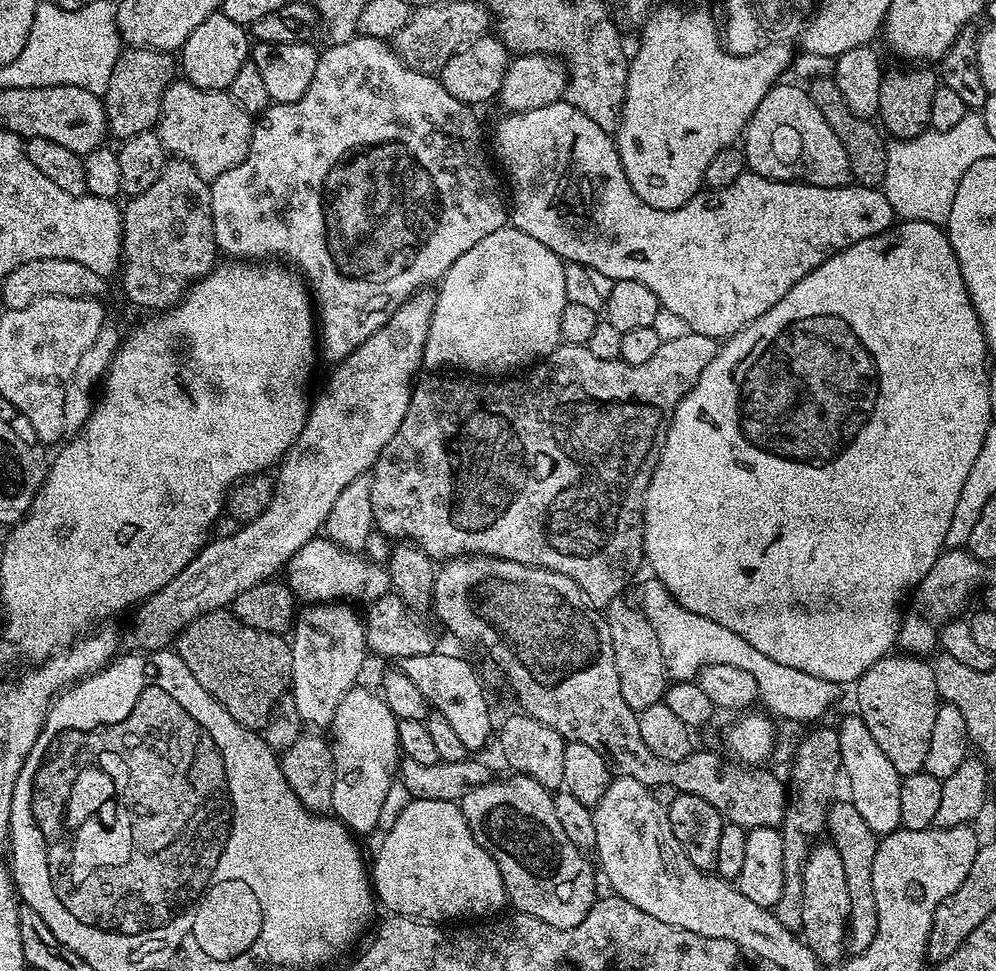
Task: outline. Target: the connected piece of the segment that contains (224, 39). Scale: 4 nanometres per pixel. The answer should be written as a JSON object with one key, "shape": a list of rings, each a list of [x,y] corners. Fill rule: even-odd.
{"shape":[[[223,14],[206,18],[186,38],[183,48],[178,52],[178,64],[182,69],[183,79],[202,90],[218,90],[219,92],[231,89],[238,70],[242,70],[242,66],[249,63],[249,60],[249,29],[238,22],[230,22],[230,18],[226,18]]]}

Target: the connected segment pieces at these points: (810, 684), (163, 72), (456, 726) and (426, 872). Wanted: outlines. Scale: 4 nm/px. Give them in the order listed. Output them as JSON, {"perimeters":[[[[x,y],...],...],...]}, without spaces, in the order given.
{"perimeters":[[[[648,578],[641,586],[638,607],[646,614],[650,626],[654,626],[654,634],[658,634],[662,662],[666,662],[669,681],[696,680],[706,666],[738,666],[747,670],[758,682],[759,703],[765,704],[763,707],[769,713],[774,712],[786,720],[812,720],[808,722],[819,721],[816,719],[831,704],[838,703],[846,692],[845,685],[838,682],[814,678],[814,674],[806,674],[802,670],[794,670],[794,666],[782,666],[782,662],[766,658],[766,654],[754,650],[746,638],[738,638],[734,630],[726,630],[726,626],[710,618],[702,618],[702,614],[694,614],[694,610],[686,610],[686,606],[679,604],[660,580]]],[[[133,46],[121,51],[110,73],[110,86],[106,86],[102,97],[108,131],[113,137],[117,136],[117,141],[129,140],[134,138],[134,134],[150,132],[157,127],[164,91],[173,83],[172,71],[177,71],[177,68],[177,61],[167,51]]],[[[433,650],[430,654],[422,654],[421,656],[407,656],[402,661],[402,671],[406,674],[406,678],[411,678],[414,686],[418,686],[418,690],[422,690],[422,694],[428,699],[429,705],[438,714],[442,714],[442,718],[446,718],[446,722],[450,722],[450,726],[458,733],[458,738],[468,747],[469,753],[476,754],[480,747],[488,740],[488,735],[493,735],[494,720],[492,724],[492,712],[488,709],[488,696],[484,693],[484,684],[480,681],[480,676],[463,660],[460,656],[451,656],[448,652],[440,652]]],[[[411,799],[393,828],[385,831],[382,837],[384,841],[376,852],[376,861],[370,864],[370,879],[375,899],[379,903],[381,900],[389,913],[412,916],[425,922],[460,922],[463,916],[484,918],[499,913],[499,908],[505,907],[504,883],[498,862],[494,862],[494,858],[490,858],[490,854],[478,846],[457,801]]]]}

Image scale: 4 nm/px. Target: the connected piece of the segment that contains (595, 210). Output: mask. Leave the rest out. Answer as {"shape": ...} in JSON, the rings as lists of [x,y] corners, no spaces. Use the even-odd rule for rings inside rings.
{"shape":[[[557,102],[534,110],[514,112],[505,115],[505,117],[505,120],[500,124],[500,129],[496,132],[494,156],[498,164],[498,159],[500,159],[500,164],[504,167],[505,173],[503,172],[503,175],[506,177],[507,187],[510,189],[511,227],[530,234],[530,238],[538,238],[538,242],[542,242],[542,246],[554,250],[554,254],[558,254],[565,262],[575,262],[585,268],[593,268],[614,281],[642,282],[642,286],[654,290],[661,309],[678,314],[678,318],[682,318],[687,323],[690,332],[697,332],[703,336],[715,336],[717,338],[733,336],[735,332],[739,332],[750,322],[754,322],[762,314],[766,314],[766,310],[770,310],[770,306],[774,306],[778,302],[778,298],[787,294],[790,286],[802,282],[802,278],[806,278],[806,274],[810,274],[818,266],[822,266],[822,262],[826,262],[843,248],[849,248],[854,242],[862,242],[862,238],[874,238],[874,234],[882,234],[894,223],[894,213],[890,202],[879,187],[849,182],[840,188],[823,188],[813,184],[762,178],[757,172],[751,170],[745,170],[741,176],[734,178],[734,182],[730,182],[730,186],[701,190],[694,198],[690,198],[690,202],[686,202],[674,210],[658,210],[646,202],[642,202],[642,198],[638,198],[638,194],[634,194],[634,190],[630,186],[630,178],[626,178],[626,170],[620,161],[615,139],[609,134],[609,131],[598,126],[598,122],[594,122],[594,118],[586,118],[586,114],[582,114],[582,110],[578,110],[574,105],[567,102]]]}

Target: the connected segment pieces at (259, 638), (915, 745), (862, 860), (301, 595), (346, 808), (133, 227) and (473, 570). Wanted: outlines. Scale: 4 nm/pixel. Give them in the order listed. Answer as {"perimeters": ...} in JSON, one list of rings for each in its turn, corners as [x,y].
{"perimeters":[[[[228,610],[207,612],[187,624],[174,641],[174,651],[182,658],[182,662],[186,662],[190,674],[198,678],[202,690],[209,692],[232,715],[234,722],[243,728],[263,730],[274,706],[285,699],[292,682],[291,643],[284,636],[246,626]]],[[[916,654],[883,656],[855,681],[856,704],[861,722],[878,742],[882,754],[890,758],[901,778],[923,769],[926,750],[930,750],[930,733],[940,705],[940,691],[934,682],[934,670],[927,659]]],[[[837,799],[829,807],[826,821],[826,832],[831,843],[836,845],[842,858],[842,866],[846,870],[846,886],[850,894],[852,914],[848,925],[850,948],[853,953],[864,952],[870,942],[874,942],[874,934],[878,934],[878,906],[874,902],[874,854],[878,837],[866,826],[862,814],[852,804],[851,799]]],[[[327,538],[306,542],[306,546],[302,546],[288,559],[287,572],[288,589],[296,595],[297,601],[308,604],[341,600],[371,606],[383,596],[389,595],[392,588],[392,579],[388,577],[387,567],[383,563],[376,563],[360,552],[350,552],[347,548],[341,548],[339,544]]],[[[357,686],[338,702],[338,710],[330,725],[330,747],[334,762],[334,794],[331,811],[353,834],[376,832],[379,811],[390,786],[397,779],[402,763],[398,742],[397,718],[383,695]]],[[[172,158],[165,163],[158,182],[127,203],[122,208],[124,251],[118,281],[130,303],[152,308],[148,310],[167,310],[218,263],[211,183],[201,178],[190,162]]],[[[475,554],[453,556],[452,559],[445,560],[439,565],[436,581],[434,582],[434,590],[432,591],[432,602],[434,605],[434,616],[437,616],[458,639],[465,640],[468,644],[480,643],[484,647],[485,654],[500,667],[501,674],[508,679],[509,690],[516,695],[517,702],[524,707],[521,709],[527,715],[536,716],[538,722],[550,726],[550,730],[558,730],[558,734],[562,734],[565,742],[570,740],[582,742],[582,746],[591,746],[594,750],[598,750],[604,755],[609,769],[617,777],[625,776],[626,778],[632,778],[649,789],[652,789],[654,786],[666,786],[667,784],[674,786],[677,793],[686,796],[697,796],[702,798],[702,802],[710,802],[710,806],[714,806],[714,810],[718,810],[727,823],[737,824],[745,830],[749,828],[780,827],[784,820],[784,807],[788,805],[788,793],[785,781],[783,779],[779,780],[774,773],[767,772],[767,767],[741,766],[736,762],[728,762],[725,768],[720,768],[720,760],[714,753],[700,752],[700,750],[693,750],[682,762],[666,762],[662,758],[658,758],[658,754],[650,754],[650,750],[646,750],[646,742],[642,742],[642,734],[636,729],[638,713],[630,706],[626,706],[626,702],[622,698],[622,689],[618,687],[618,670],[614,666],[614,646],[610,642],[610,626],[608,625],[607,615],[601,609],[592,607],[587,598],[582,594],[580,587],[570,578],[566,578],[566,574],[558,574],[554,570],[546,570],[545,568],[531,568],[525,564],[503,560],[497,556],[478,556]]]]}

